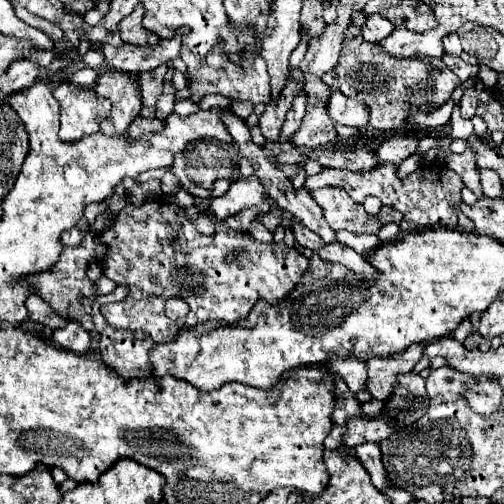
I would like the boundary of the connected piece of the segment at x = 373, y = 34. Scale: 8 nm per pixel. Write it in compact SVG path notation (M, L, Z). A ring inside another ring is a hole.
M370 15L362 27L362 37L366 41L382 41L384 37L388 37L392 33L392 29L394 29L394 25L388 19L384 19L380 15Z

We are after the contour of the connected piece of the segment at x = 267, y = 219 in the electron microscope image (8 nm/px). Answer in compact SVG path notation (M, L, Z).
M272 207L262 219L260 223L268 227L268 231L274 231L278 225L280 225L280 215L282 215L282 209L280 207Z

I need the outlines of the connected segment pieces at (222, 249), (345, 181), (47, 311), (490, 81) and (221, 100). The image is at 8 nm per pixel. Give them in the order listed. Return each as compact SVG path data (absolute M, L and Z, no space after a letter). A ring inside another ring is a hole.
M160 197L160 201L146 199L140 207L126 205L114 217L112 225L96 235L94 243L96 243L96 263L102 267L102 273L108 279L112 279L116 285L128 287L128 297L124 301L102 305L100 313L106 317L108 325L128 331L144 331L152 337L154 343L172 341L172 337L176 337L178 329L184 325L196 325L214 319L226 323L242 321L258 299L266 299L268 303L276 305L302 281L308 269L308 259L298 249L290 249L284 243L274 243L274 241L258 243L250 233L240 233L230 229L226 221L218 219L210 209L200 211L196 205L182 209L176 201L168 197ZM202 213L216 225L214 235L202 235L196 231L192 219L198 219ZM230 253L236 253L234 261L226 261ZM170 297L186 299L190 311L184 319L168 321L166 313L162 311L162 299Z
M392 163L378 165L372 171L344 171L344 169L332 169L324 167L318 175L312 175L306 179L304 189L318 189L318 187L340 187L346 189L356 203L362 203L366 195L378 197L384 205L394 207L404 215L404 221L400 223L402 231L420 231L420 229L432 229L432 227L446 227L446 229L458 229L458 205L462 203L460 191L464 187L462 177L448 169L446 165L432 163L432 165L422 165L416 171L412 171L408 177L400 179L398 177L398 167Z
M30 295L26 299L26 309L28 309L28 317L36 323L42 323L50 329L60 329L64 327L68 321L66 317L62 317L60 313L56 313L44 299L40 299L38 295Z
M480 62L479 68L479 78L484 83L484 85L486 85L486 87L492 88L498 81L498 73L495 70L486 67L486 65L482 65Z
M219 94L206 95L198 104L201 110L207 111L216 107L227 108L230 106L232 99Z

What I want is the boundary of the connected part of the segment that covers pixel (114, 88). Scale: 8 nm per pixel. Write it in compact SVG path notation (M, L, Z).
M108 69L98 77L98 83L94 87L96 95L106 97L112 103L112 113L100 127L104 135L124 137L128 133L128 125L140 115L142 103L140 93L134 87L136 79L136 73L120 73L114 69Z

